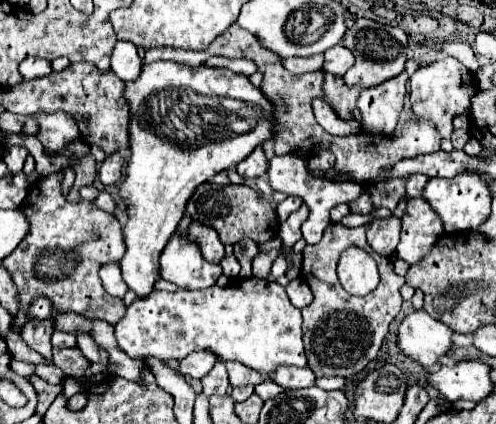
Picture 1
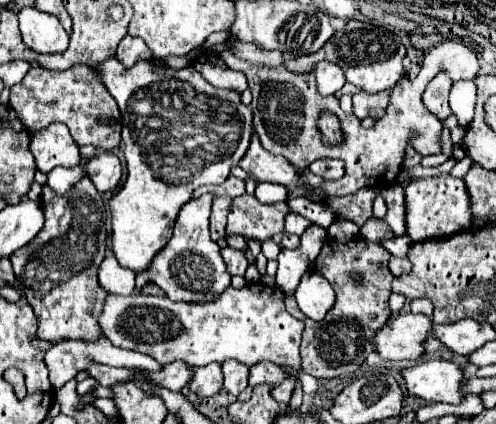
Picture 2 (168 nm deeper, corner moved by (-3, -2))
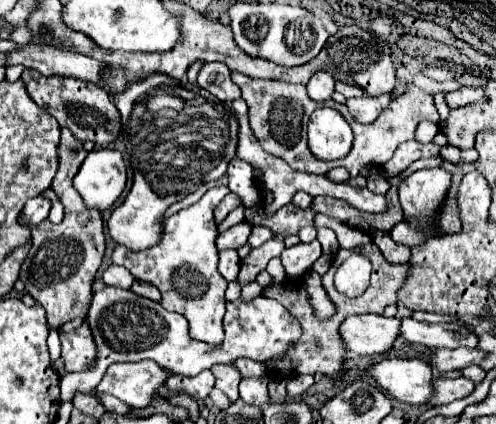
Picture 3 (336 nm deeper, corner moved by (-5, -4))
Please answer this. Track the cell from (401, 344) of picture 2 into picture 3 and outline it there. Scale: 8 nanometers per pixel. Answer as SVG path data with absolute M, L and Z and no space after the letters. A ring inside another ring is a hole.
M361 314L343 320L339 334L347 350L361 356L381 356L393 348L399 334L399 318L381 314Z

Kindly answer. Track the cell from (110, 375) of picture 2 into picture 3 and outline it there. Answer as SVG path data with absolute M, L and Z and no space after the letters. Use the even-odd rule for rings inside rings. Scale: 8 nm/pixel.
M151 360L111 364L97 386L99 394L111 394L133 408L145 408L169 372Z

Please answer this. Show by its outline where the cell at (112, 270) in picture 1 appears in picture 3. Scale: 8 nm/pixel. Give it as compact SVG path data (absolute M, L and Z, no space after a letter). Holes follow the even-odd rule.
M111 264L105 272L103 272L103 282L109 286L119 286L119 288L129 288L133 282L133 276L127 268Z

